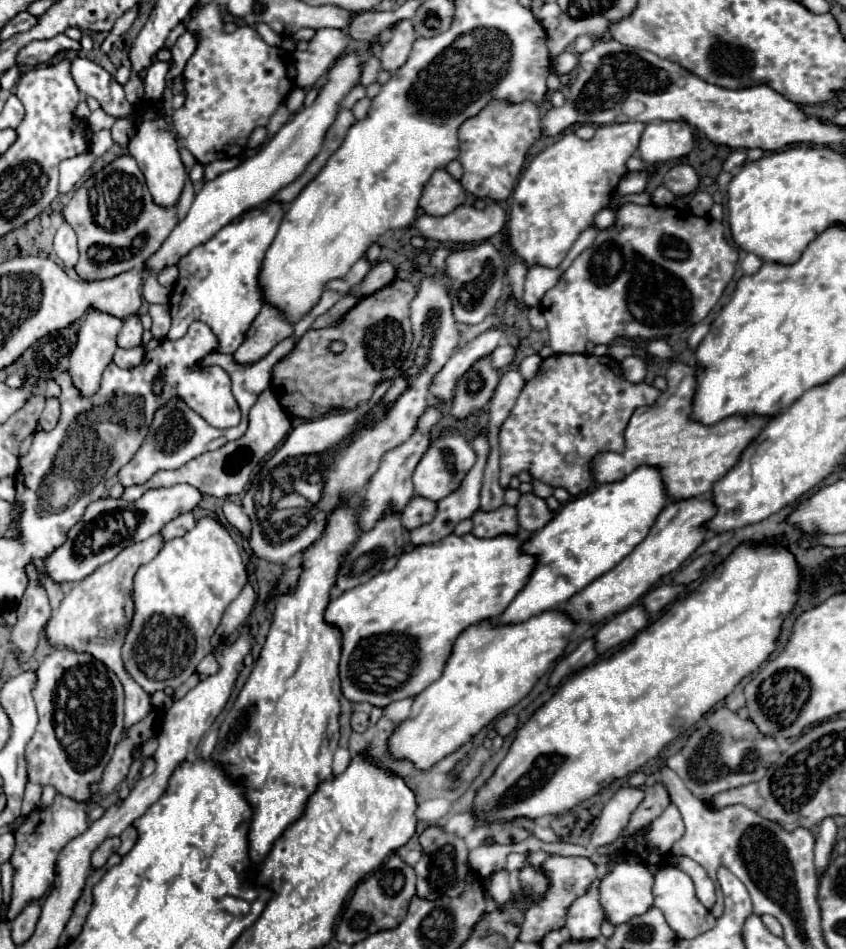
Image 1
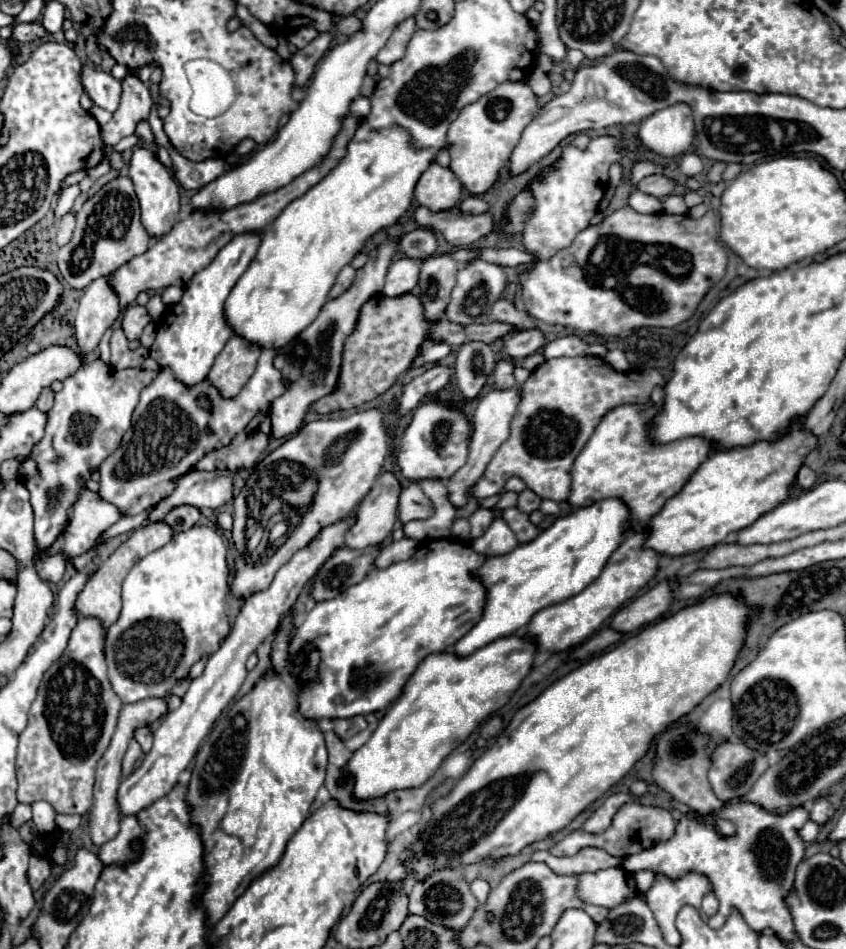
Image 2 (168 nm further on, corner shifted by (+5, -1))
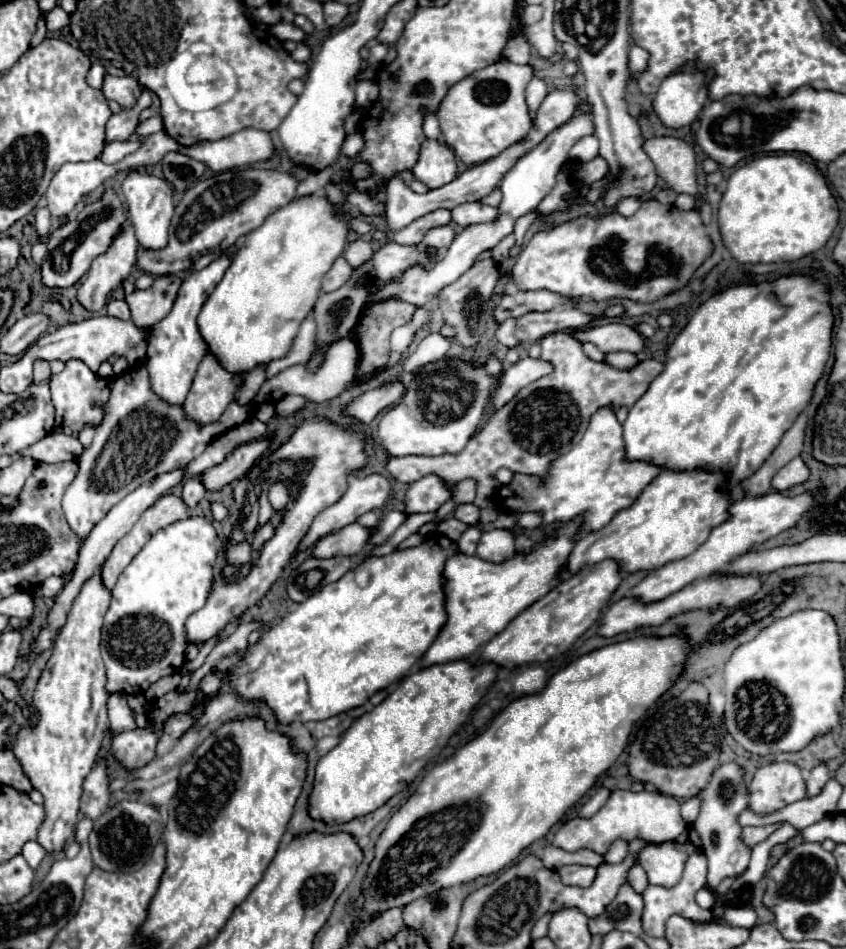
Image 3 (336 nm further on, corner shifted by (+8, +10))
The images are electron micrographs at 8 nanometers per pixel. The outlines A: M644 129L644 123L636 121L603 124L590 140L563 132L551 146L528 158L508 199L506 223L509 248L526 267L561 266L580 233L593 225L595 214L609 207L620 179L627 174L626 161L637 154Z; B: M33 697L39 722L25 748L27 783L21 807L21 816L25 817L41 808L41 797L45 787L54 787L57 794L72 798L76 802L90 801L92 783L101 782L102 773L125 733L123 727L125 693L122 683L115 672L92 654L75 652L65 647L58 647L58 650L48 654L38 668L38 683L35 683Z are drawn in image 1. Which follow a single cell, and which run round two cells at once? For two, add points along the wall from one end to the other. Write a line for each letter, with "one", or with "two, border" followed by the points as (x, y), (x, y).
A: one
B: one

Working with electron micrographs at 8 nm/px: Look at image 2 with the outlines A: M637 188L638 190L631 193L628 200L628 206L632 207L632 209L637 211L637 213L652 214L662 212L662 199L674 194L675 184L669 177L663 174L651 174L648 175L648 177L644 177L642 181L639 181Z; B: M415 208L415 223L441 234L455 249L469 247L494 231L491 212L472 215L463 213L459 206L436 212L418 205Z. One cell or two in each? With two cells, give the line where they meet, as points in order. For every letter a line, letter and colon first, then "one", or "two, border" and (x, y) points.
A: two, border (637, 190), (652, 194), (661, 200)
B: one

